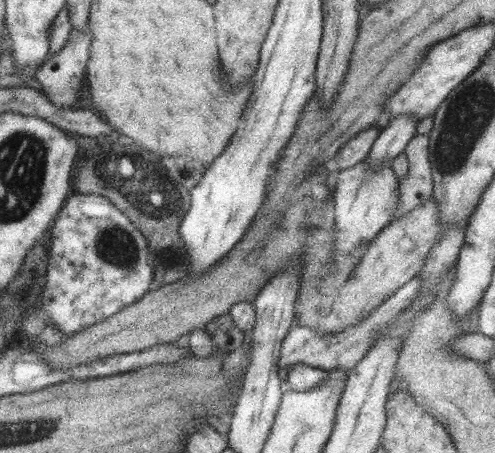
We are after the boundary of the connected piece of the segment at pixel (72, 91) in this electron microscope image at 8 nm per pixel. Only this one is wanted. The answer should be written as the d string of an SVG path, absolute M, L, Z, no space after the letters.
M86 27L81 32L70 34L67 42L60 48L58 53L54 53L51 58L39 66L35 73L36 82L41 87L41 93L48 98L51 104L62 109L68 109L76 100L79 100L80 90L84 86L84 76L88 61L88 48L91 44L91 32Z

